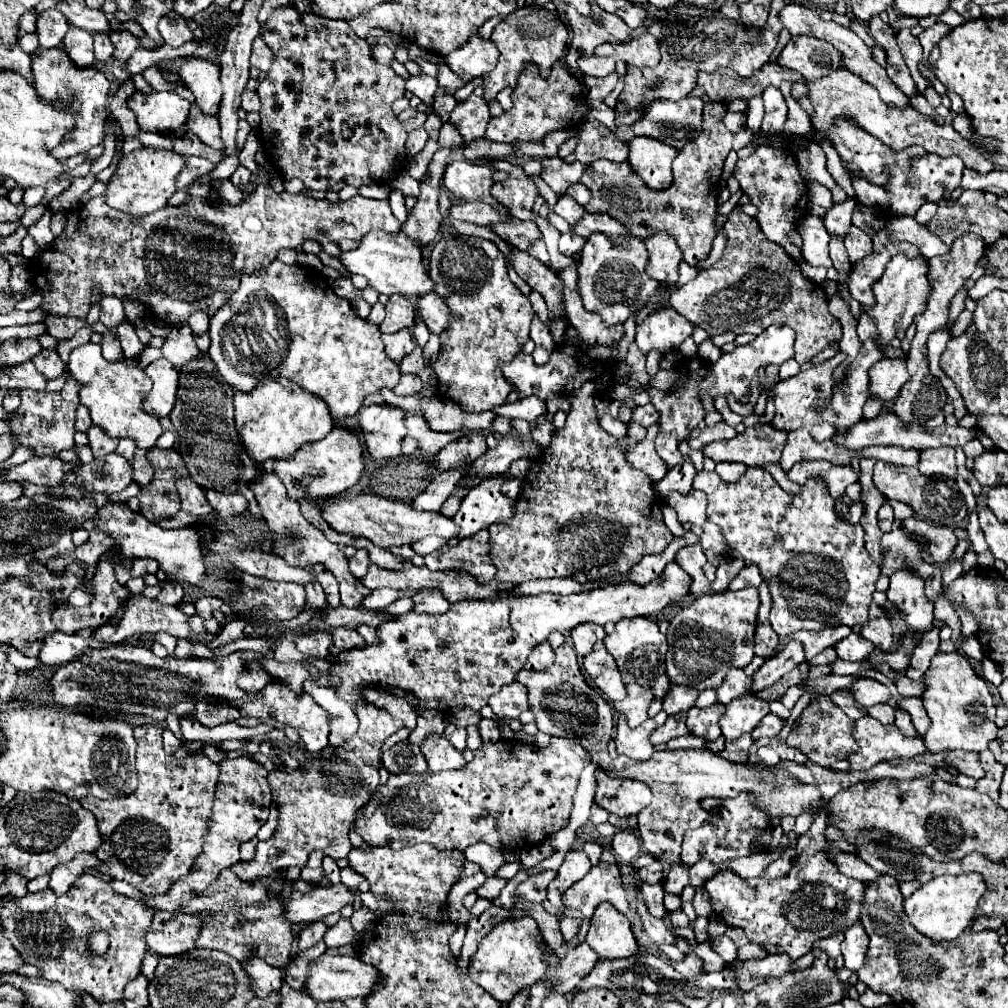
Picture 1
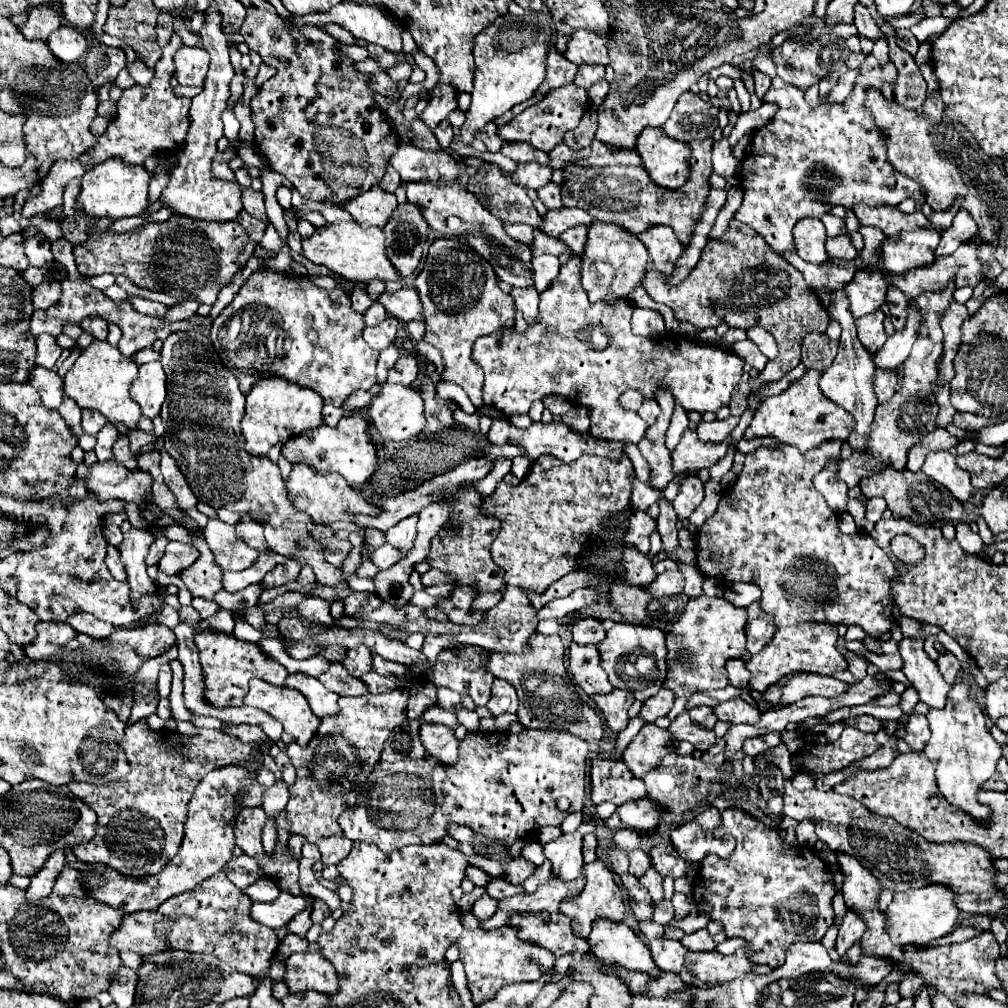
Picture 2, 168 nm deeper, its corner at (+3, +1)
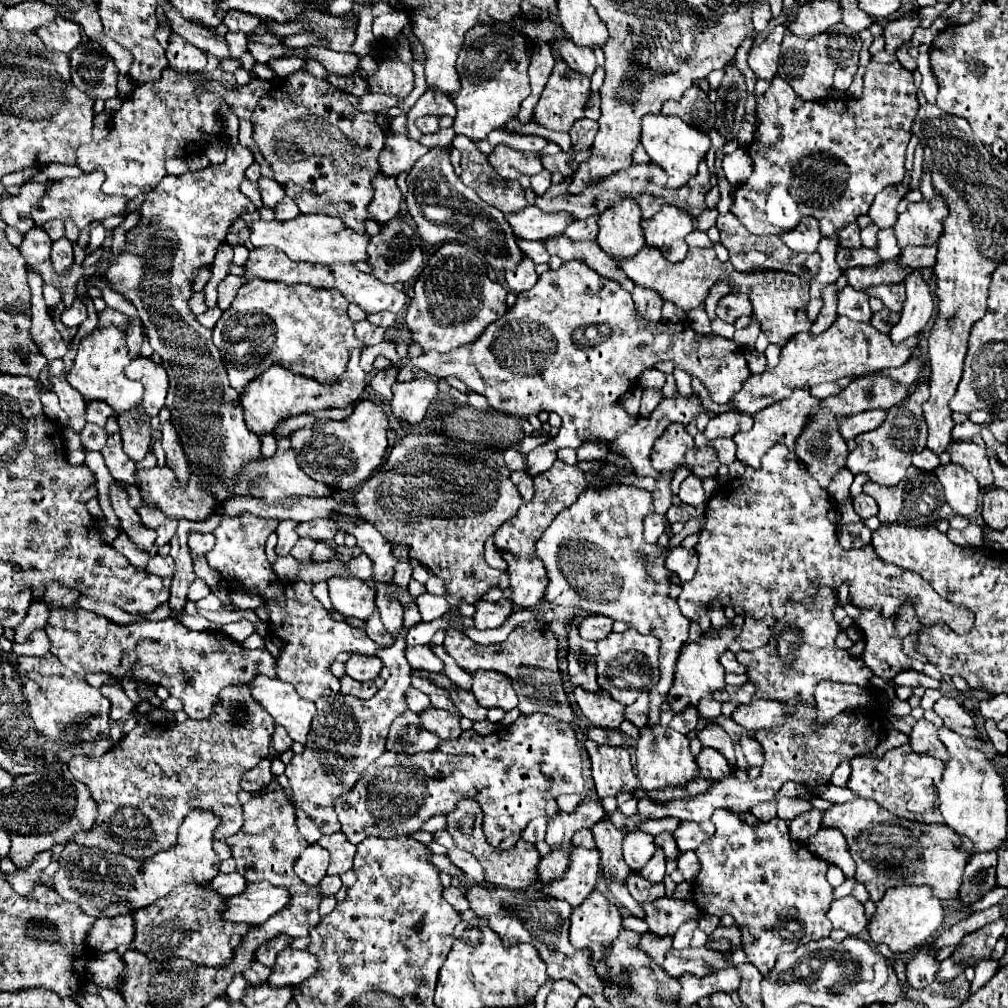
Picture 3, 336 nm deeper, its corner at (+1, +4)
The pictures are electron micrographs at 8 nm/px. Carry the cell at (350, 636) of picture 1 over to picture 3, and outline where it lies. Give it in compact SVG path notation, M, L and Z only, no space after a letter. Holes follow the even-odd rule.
M352 653L346 663L346 675L350 675L356 681L376 679L380 675L380 669L382 669L382 661L374 655Z

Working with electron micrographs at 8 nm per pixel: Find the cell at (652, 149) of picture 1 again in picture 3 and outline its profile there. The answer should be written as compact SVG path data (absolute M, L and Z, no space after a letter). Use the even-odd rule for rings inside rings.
M646 115L642 119L642 145L644 145L646 153L650 155L650 159L656 161L668 173L666 187L680 189L688 183L690 177L694 177L698 173L698 165L710 149L710 137L708 137L708 133L686 125L680 117Z

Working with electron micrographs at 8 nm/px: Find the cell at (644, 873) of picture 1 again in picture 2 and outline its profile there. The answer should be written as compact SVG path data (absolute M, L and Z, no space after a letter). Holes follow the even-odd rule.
M632 850L628 856L630 856L630 872L632 872L636 878L644 876L646 870L650 868L650 858L648 858L648 854L642 852L642 850Z

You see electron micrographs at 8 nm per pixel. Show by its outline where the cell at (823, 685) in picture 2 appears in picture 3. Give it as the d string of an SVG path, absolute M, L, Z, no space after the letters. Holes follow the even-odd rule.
M756 699L750 705L738 705L734 709L734 713L730 715L730 719L734 723L738 723L742 729L764 729L764 727L776 727L786 719L784 713L786 705L778 703L778 701L764 701L764 699Z

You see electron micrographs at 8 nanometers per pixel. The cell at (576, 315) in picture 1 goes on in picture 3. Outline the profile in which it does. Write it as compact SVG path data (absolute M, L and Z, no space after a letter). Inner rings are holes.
M570 261L564 263L558 271L542 273L532 289L518 293L516 303L508 307L508 311L498 321L494 321L494 325L488 325L484 333L478 337L478 341L448 355L442 355L438 351L426 351L420 357L408 357L408 365L438 379L450 375L458 377L468 385L468 389L484 395L488 403L498 411L518 415L532 415L540 411L558 413L562 417L562 427L558 435L552 437L548 443L530 451L526 457L528 473L538 475L550 469L560 449L564 447L578 449L584 441L594 439L612 441L620 433L630 429L636 421L630 421L630 417L622 413L618 397L622 397L622 393L626 393L626 389L630 389L630 385L634 385L634 381L642 375L642 371L650 369L656 361L668 359L682 365L690 375L702 379L702 383L706 385L716 403L730 401L730 393L734 393L734 389L738 389L738 385L742 385L742 381L750 375L744 355L734 353L736 349L738 343L714 333L700 335L684 321L682 323L646 321L636 311L631 294L624 291L620 283L600 277L580 261Z

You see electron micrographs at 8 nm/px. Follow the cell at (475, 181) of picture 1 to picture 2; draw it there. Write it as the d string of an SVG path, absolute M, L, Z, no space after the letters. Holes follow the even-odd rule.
M400 144L390 164L396 168L402 182L416 182L416 180L456 182L460 178L458 160L444 150L426 152L418 150L414 144Z

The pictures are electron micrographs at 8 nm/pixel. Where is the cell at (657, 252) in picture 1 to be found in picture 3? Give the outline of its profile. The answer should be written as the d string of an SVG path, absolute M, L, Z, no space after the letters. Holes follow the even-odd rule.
M664 205L654 217L642 219L646 245L662 249L668 261L676 263L686 257L688 245L684 237L694 231L694 217L674 205Z

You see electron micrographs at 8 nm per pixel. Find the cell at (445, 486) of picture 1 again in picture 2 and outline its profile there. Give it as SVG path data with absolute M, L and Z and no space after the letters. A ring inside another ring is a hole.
M412 514L412 516L400 520L396 526L392 526L386 532L388 544L400 548L402 552L408 552L412 548L412 540L416 536L416 524L418 524L418 514Z

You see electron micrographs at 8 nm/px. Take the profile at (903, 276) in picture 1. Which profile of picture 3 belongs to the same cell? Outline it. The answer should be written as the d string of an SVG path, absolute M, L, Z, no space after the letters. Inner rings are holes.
M942 195L908 205L908 213L898 215L894 233L900 249L906 245L936 245L942 235L942 221L948 215L948 203Z

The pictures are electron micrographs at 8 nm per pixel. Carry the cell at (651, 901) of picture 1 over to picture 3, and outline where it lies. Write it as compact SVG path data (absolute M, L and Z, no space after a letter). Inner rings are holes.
M656 849L652 859L644 865L642 869L642 877L650 877L650 881L662 881L664 877L664 865L666 865L666 857L664 857L664 851L662 849Z

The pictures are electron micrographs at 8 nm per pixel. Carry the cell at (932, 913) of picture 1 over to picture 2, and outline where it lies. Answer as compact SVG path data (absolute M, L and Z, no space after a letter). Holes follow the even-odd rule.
M928 884L920 890L896 892L892 904L886 910L888 934L894 944L900 944L900 946L922 944L924 946L932 940L938 940L938 938L950 934L956 928L958 914L960 914L960 910L956 906L956 894L944 884Z

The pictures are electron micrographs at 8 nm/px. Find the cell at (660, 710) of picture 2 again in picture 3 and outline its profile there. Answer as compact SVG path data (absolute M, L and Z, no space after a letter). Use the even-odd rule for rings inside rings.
M640 693L638 699L624 709L624 719L642 729L646 723L646 709L648 709L648 693Z

